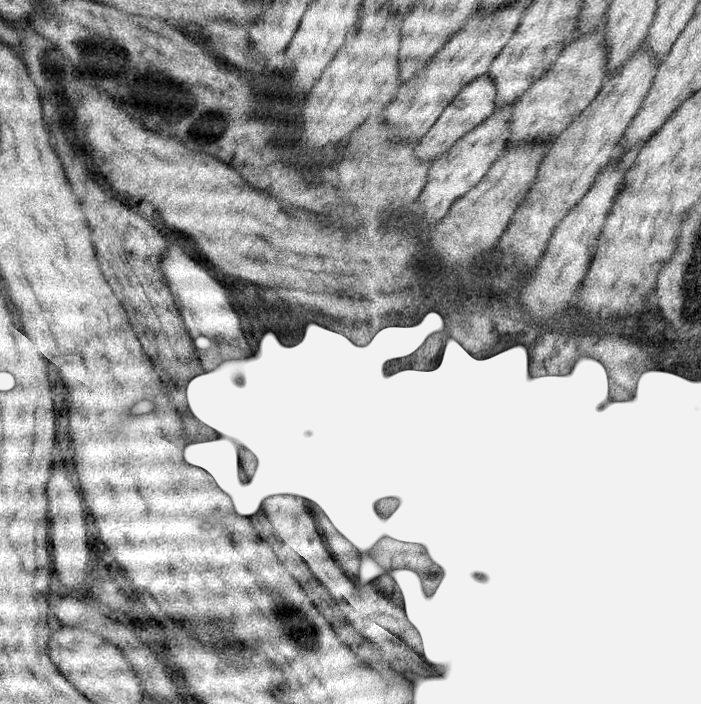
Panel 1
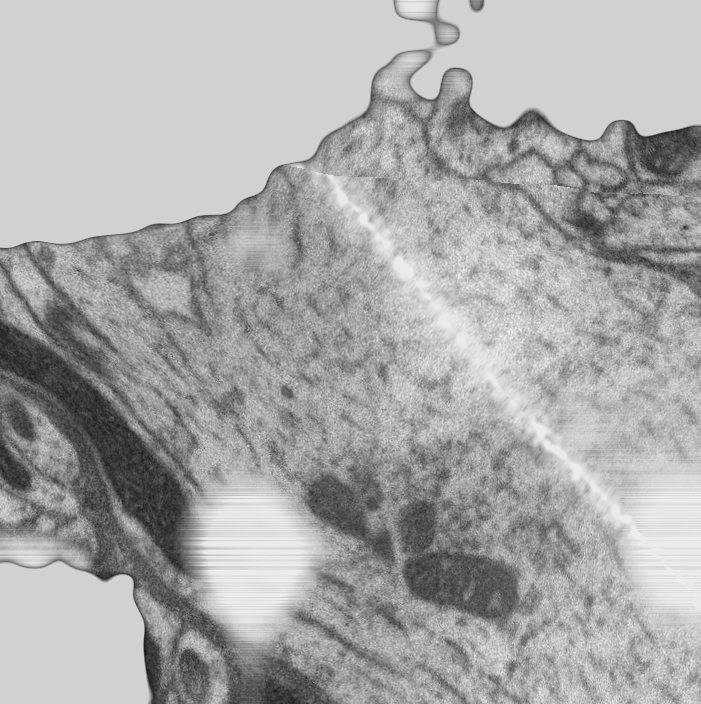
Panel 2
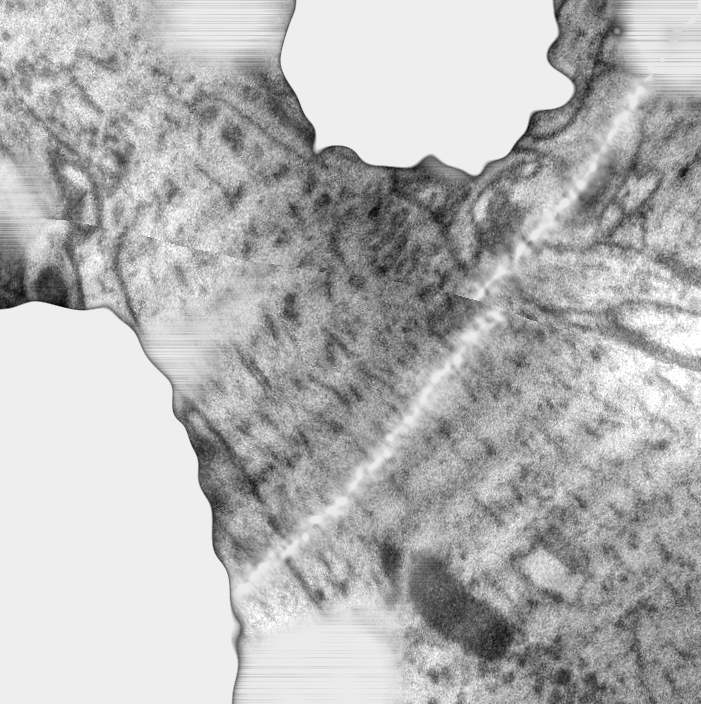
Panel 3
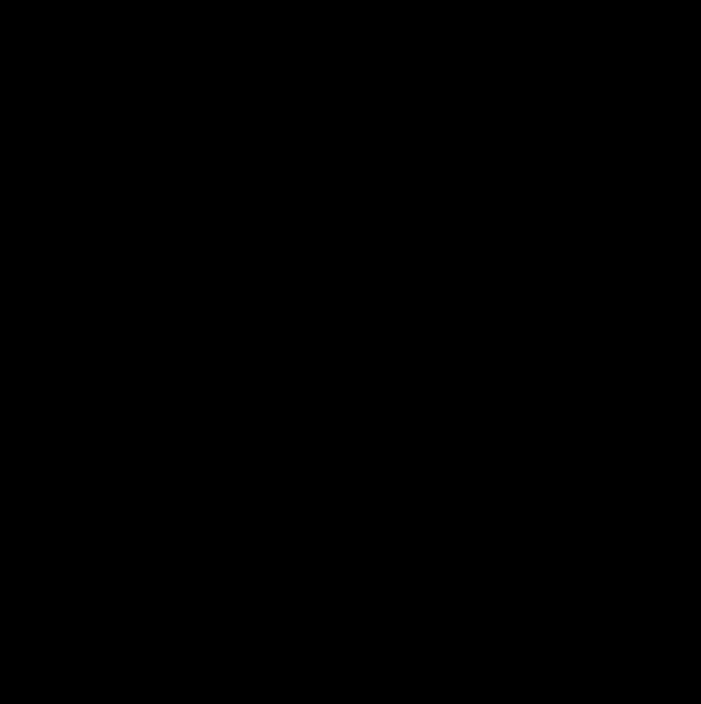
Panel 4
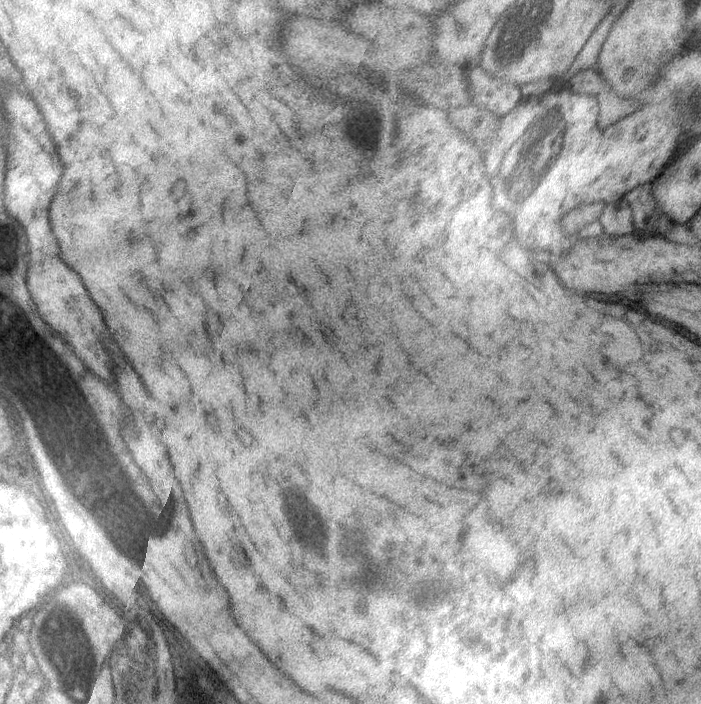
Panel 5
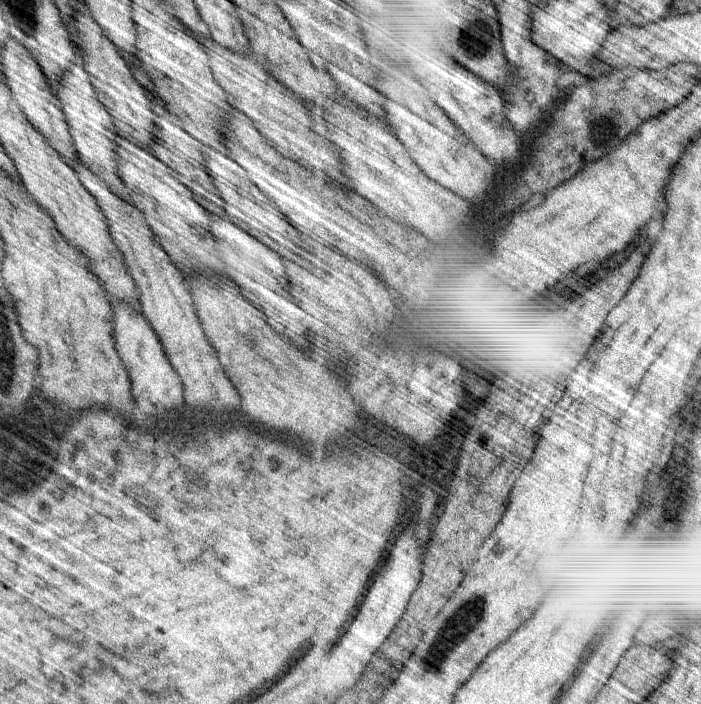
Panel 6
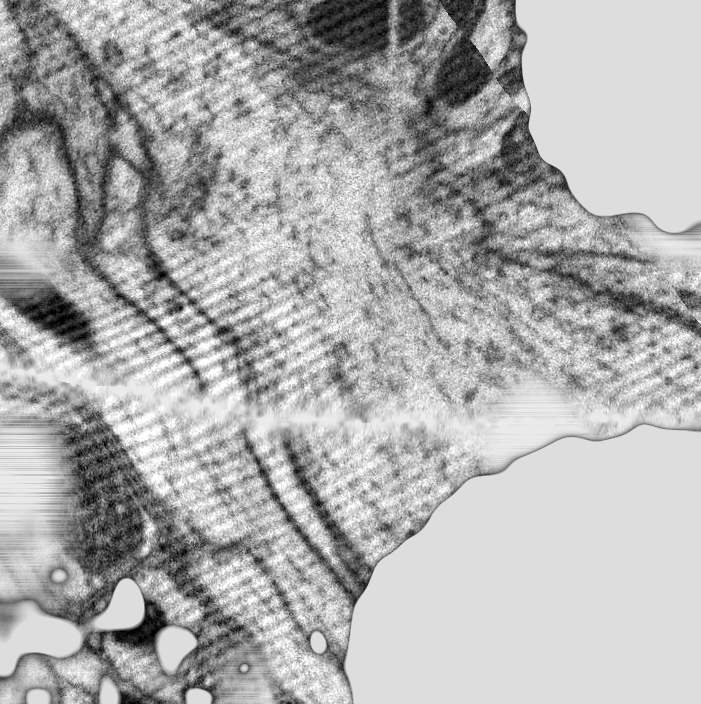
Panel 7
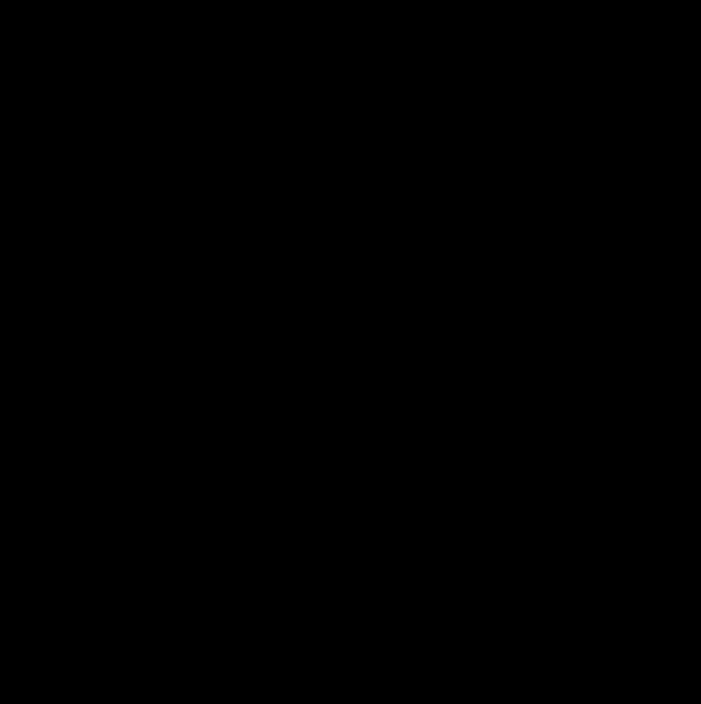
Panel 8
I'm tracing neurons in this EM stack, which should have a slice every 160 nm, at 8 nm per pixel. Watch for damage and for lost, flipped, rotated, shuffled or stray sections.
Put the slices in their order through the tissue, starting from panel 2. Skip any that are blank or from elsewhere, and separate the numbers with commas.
2, 5, 3, 7, 1, 6

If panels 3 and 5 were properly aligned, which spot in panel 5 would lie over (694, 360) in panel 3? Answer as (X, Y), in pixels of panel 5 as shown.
(673, 331)

